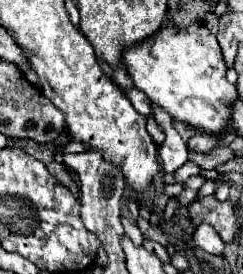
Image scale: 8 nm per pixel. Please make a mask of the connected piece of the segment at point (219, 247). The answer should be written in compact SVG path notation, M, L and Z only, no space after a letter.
M199 224L193 232L191 242L209 254L223 254L223 240L211 224Z

